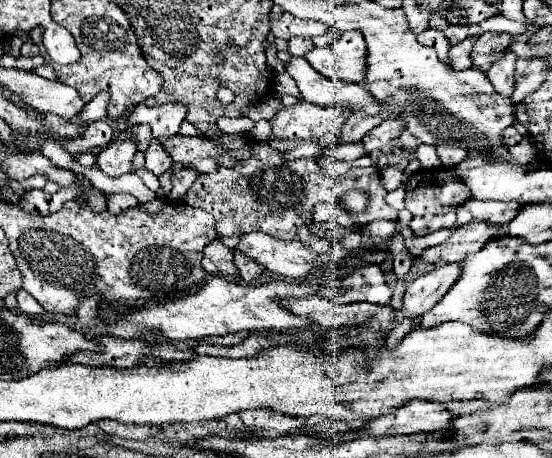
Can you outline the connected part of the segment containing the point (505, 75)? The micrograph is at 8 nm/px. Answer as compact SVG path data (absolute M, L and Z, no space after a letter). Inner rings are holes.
M505 48L503 52L499 52L495 56L495 60L491 62L491 68L487 70L487 78L493 82L493 88L503 96L511 96L511 92L513 92L515 60L517 60L515 52L511 48Z

